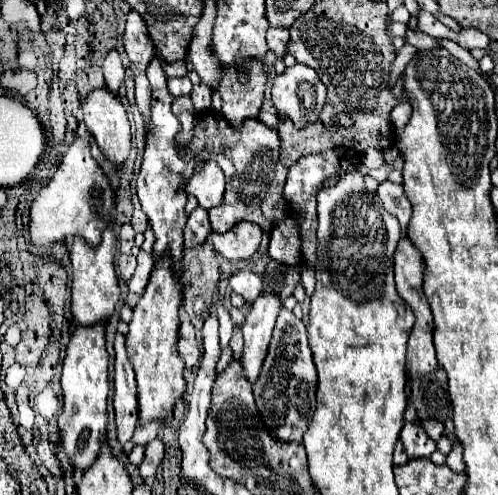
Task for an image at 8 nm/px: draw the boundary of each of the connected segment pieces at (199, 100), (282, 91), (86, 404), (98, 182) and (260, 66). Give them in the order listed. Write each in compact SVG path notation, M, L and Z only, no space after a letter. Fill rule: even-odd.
M186 57L186 63L188 63L188 77L190 77L190 79L192 79L192 83L194 83L194 89L192 89L190 97L192 97L192 103L194 103L196 111L210 109L210 95L212 95L212 89L210 89L210 87L206 87L206 85L200 81L200 77L198 77L198 75L196 75L196 71L192 69L192 65L190 65L188 57Z
M296 63L274 79L272 101L278 113L290 117L296 127L304 127L318 119L326 101L326 87L312 67Z
M104 323L96 327L76 327L62 367L62 391L64 391L64 411L58 419L62 445L76 469L90 467L100 451L106 433L106 405L108 405L108 353Z
M88 133L74 137L56 175L50 179L48 187L38 191L30 205L30 239L40 247L54 241L68 241L76 235L82 235L90 245L98 245L102 229L110 223L114 191L106 173L90 153L90 137Z
M244 59L236 65L224 67L224 77L220 81L222 95L222 115L230 121L230 125L240 127L240 123L248 117L258 117L262 99L264 99L266 73L264 63L258 59ZM240 71L248 77L246 83L240 83Z

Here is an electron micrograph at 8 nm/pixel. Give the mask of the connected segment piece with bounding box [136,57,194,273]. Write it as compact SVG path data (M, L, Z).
M154 57L152 63L148 65L148 81L152 87L152 109L150 109L150 123L148 123L148 133L146 133L146 149L142 157L142 167L136 175L138 181L138 199L140 205L154 229L156 243L154 243L154 255L164 255L168 253L174 261L174 271L180 271L180 259L182 259L182 229L186 225L186 195L180 191L180 179L184 175L194 173L194 163L184 161L178 153L176 147L176 131L180 131L180 121L172 113L172 101L174 97L168 91L168 77L164 75L162 69L162 59Z

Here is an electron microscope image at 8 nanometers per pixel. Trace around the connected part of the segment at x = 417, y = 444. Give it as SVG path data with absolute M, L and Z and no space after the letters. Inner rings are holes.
M406 423L400 433L400 439L402 439L404 451L410 459L430 457L436 451L436 441L424 433L420 423Z

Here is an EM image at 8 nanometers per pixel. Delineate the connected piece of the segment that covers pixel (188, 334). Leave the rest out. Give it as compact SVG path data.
M180 317L180 339L178 339L178 351L186 361L188 369L194 369L200 361L200 343L196 339L194 325L188 317Z

